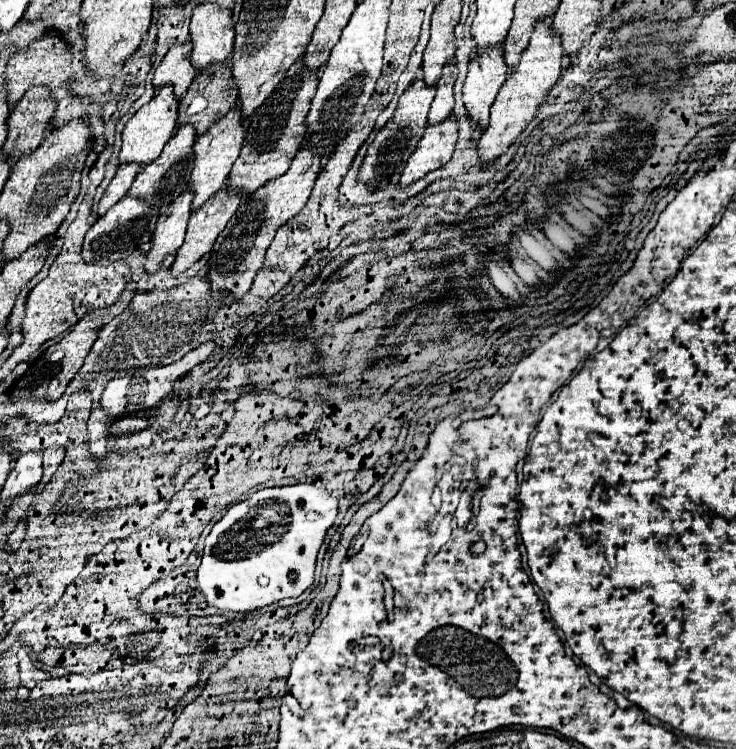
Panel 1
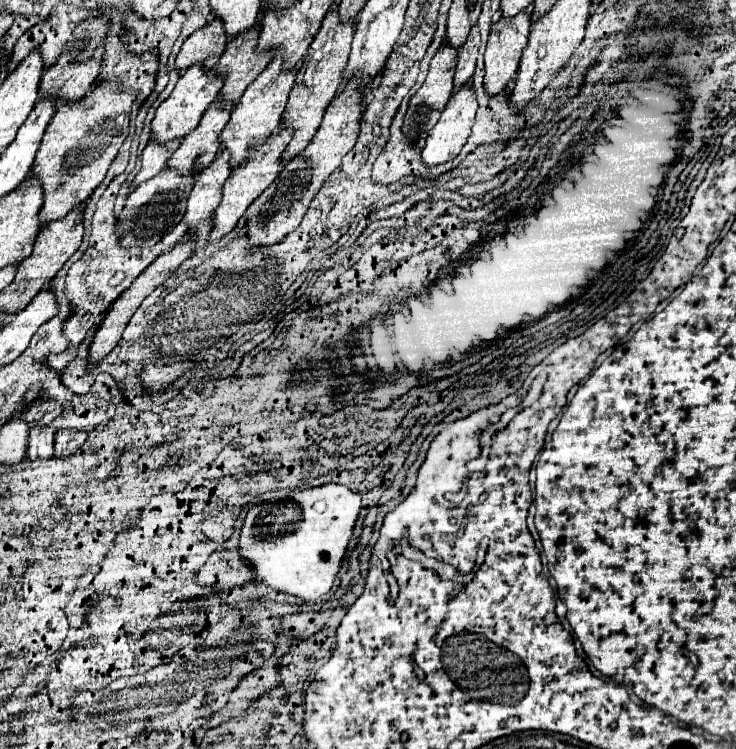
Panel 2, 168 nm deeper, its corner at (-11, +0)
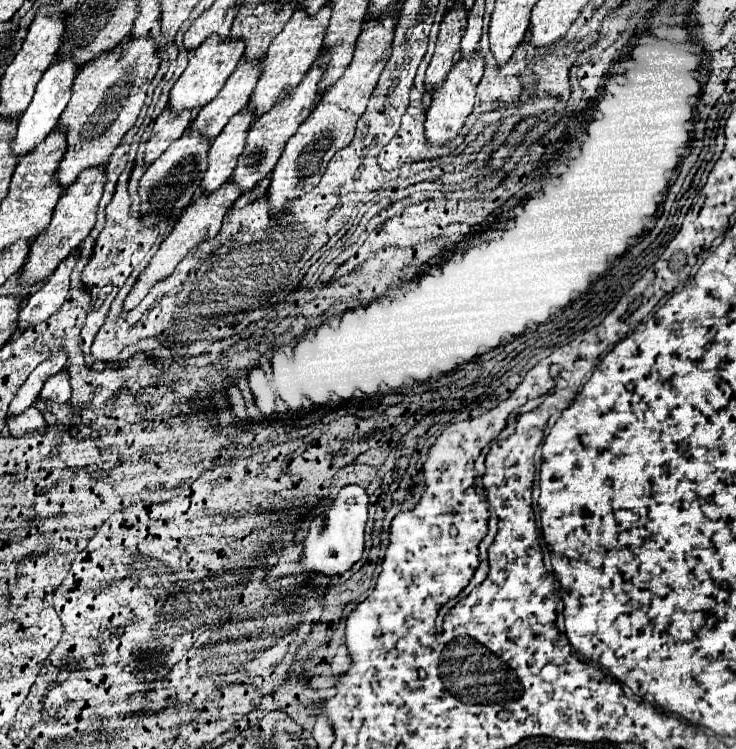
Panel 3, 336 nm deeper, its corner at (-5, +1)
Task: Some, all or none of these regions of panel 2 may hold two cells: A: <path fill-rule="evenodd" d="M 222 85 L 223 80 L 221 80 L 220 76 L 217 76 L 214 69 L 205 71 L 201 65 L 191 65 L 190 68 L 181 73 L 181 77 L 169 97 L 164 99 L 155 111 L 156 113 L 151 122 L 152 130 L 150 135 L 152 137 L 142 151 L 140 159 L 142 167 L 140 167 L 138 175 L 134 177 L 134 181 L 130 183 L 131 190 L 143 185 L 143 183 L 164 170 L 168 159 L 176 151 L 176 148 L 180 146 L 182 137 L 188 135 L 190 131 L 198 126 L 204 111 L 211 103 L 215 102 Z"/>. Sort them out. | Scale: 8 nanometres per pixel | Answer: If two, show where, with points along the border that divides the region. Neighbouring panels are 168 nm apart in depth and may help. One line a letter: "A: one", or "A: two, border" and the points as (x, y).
A: two, border (151, 139), (156, 140), (160, 144), (168, 140), (180, 140)

